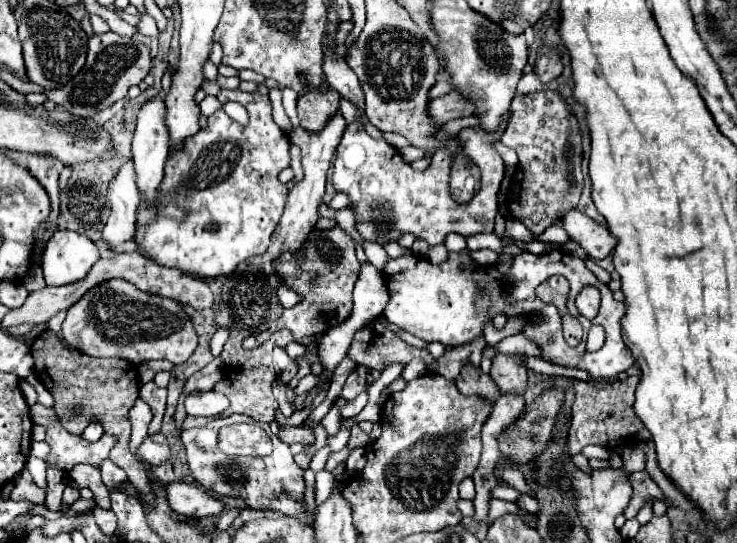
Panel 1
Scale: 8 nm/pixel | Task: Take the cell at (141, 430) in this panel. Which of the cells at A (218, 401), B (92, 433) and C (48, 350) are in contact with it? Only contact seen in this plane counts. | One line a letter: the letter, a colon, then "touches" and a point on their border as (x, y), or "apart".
A: apart
B: apart
C: touches (130, 426)

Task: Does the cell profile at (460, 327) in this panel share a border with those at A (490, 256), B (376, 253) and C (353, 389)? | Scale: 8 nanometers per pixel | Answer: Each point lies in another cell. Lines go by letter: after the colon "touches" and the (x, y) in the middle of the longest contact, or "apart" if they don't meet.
A: touches (480, 264)
B: touches (384, 264)
C: apart

